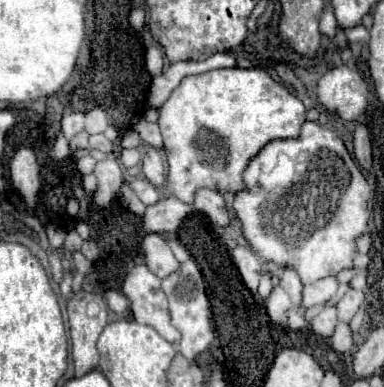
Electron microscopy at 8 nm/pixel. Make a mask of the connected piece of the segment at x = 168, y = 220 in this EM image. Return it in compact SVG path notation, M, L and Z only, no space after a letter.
M164 197L158 203L146 207L146 213L142 217L142 231L144 233L174 233L182 219L190 215L192 205L186 205L174 197Z

